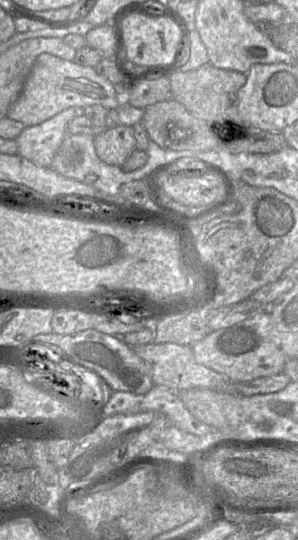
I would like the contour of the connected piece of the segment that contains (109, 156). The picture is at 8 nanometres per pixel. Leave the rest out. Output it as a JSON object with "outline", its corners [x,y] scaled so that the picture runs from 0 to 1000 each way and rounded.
{"outline":[[[423,224],[383,237],[349,239],[315,254],[315,272],[349,302],[406,307],[456,276],[440,226]]]}

